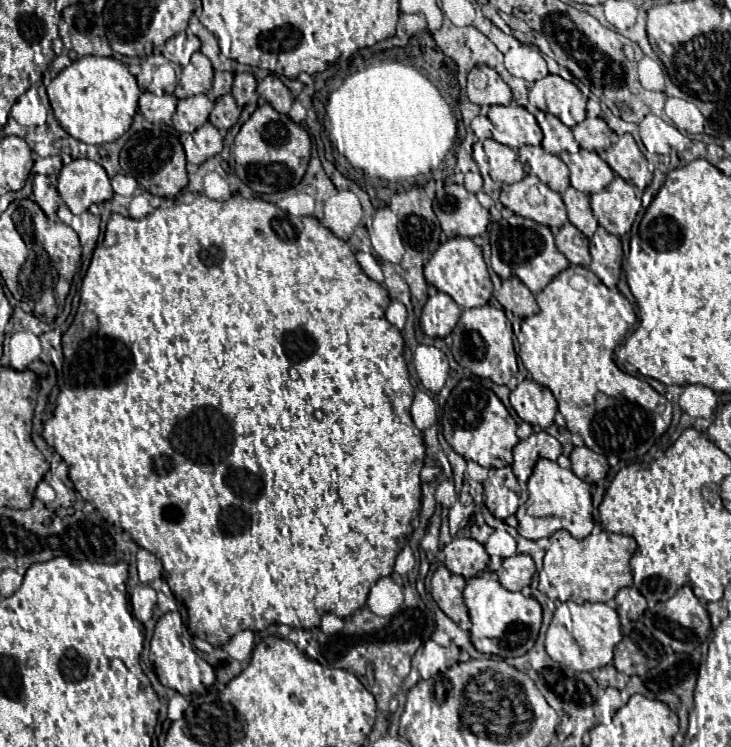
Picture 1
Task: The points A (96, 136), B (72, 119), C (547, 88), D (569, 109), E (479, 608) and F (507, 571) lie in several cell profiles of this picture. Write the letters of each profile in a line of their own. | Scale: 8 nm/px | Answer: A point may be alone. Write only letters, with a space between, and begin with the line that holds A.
A B
C D
E
F

